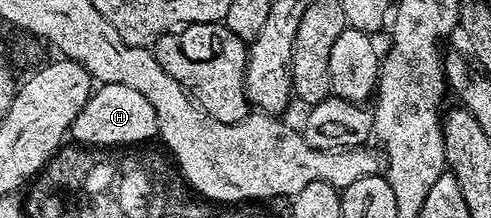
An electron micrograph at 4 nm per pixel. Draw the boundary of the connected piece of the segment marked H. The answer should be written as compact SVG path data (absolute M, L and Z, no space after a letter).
M103 83L98 92L91 95L90 100L78 112L76 119L70 124L68 132L75 136L82 146L138 146L141 140L149 136L157 137L158 126L156 110L144 95L132 86Z

